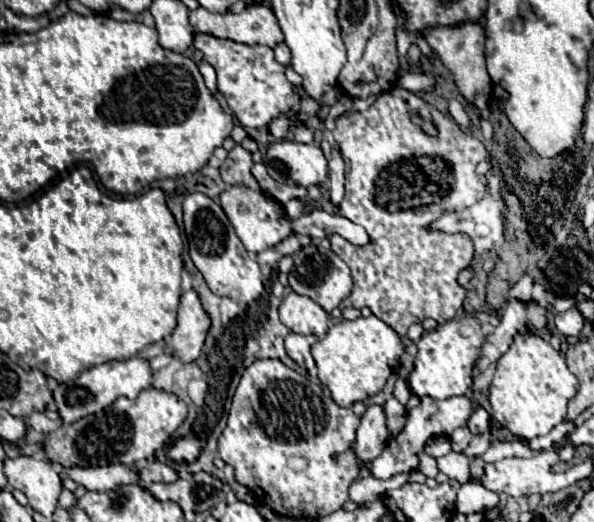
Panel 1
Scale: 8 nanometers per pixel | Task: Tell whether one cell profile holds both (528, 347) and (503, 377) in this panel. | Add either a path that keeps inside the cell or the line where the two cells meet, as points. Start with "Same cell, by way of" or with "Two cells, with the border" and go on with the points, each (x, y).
Same cell, by way of (521, 365)

